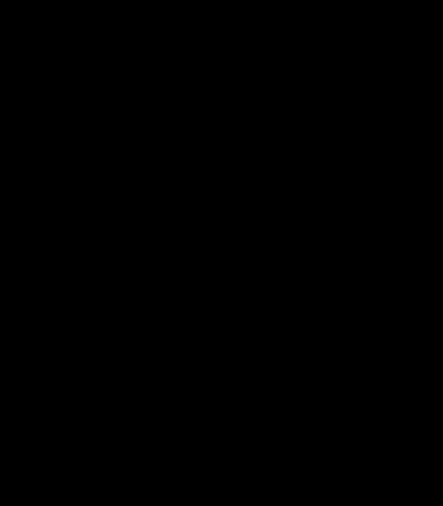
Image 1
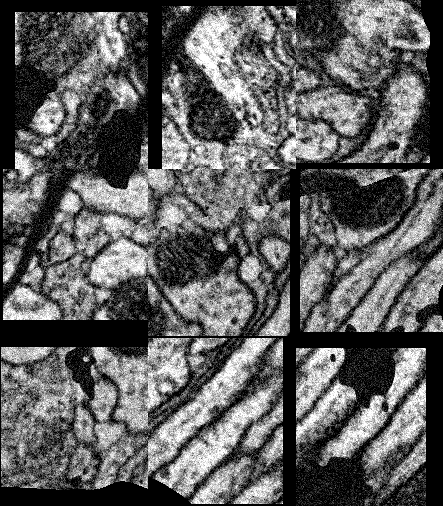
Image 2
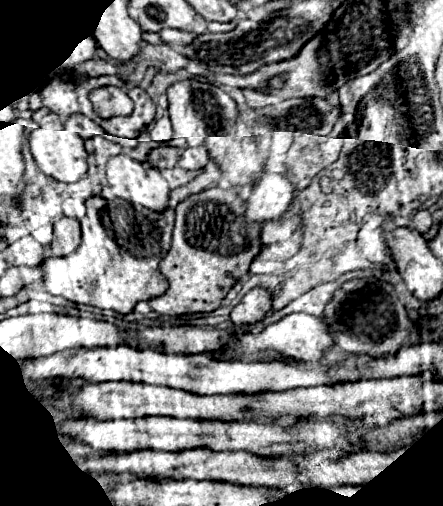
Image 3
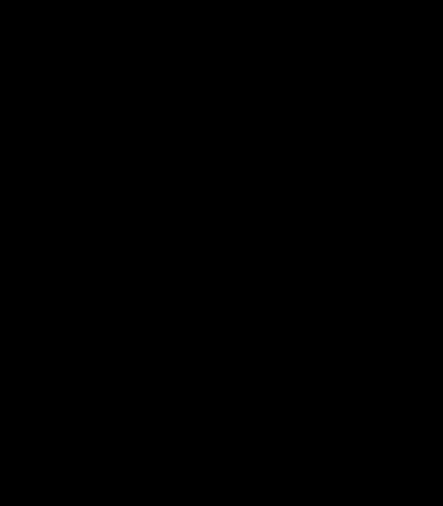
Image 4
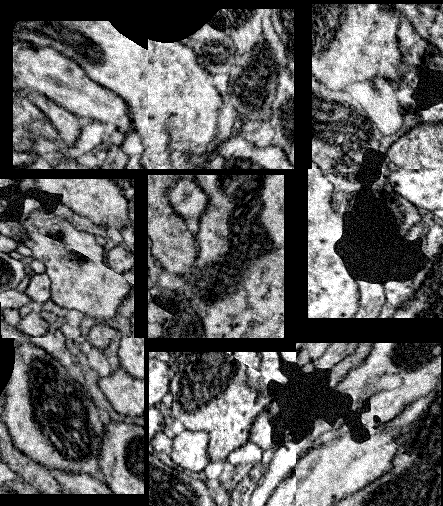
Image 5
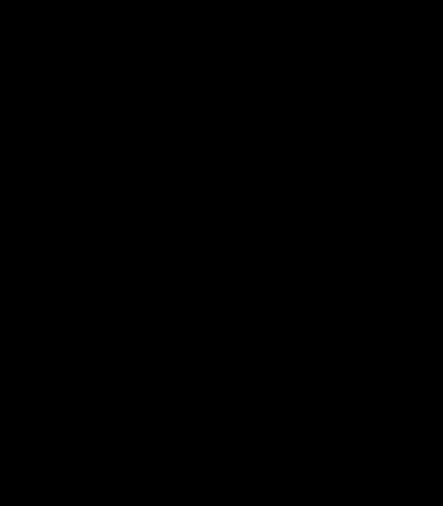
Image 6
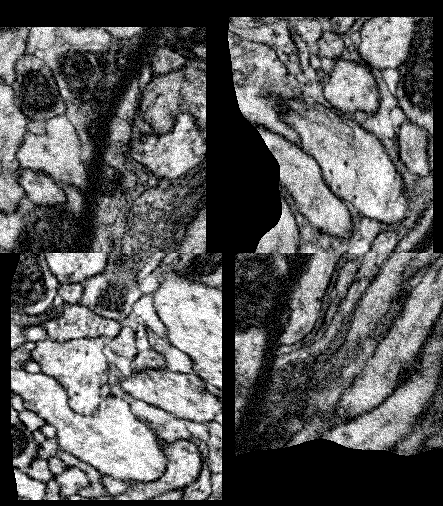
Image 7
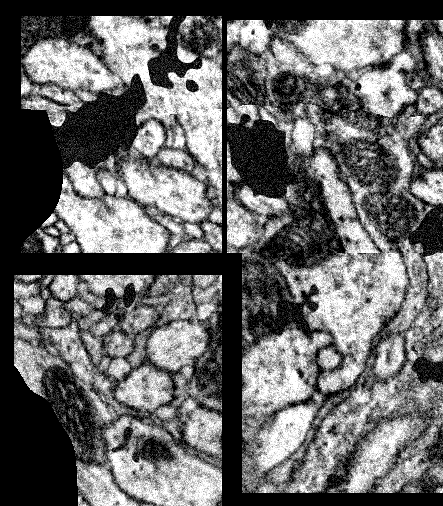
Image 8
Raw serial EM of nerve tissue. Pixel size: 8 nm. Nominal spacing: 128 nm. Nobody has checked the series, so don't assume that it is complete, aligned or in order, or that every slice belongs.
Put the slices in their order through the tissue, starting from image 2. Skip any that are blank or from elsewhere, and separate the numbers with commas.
2, 3, 7, 8, 5

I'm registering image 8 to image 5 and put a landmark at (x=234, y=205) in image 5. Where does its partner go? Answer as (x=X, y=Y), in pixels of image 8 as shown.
(x=296, y=194)

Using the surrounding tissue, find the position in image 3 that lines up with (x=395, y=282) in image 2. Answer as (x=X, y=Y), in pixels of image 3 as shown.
(x=313, y=395)

